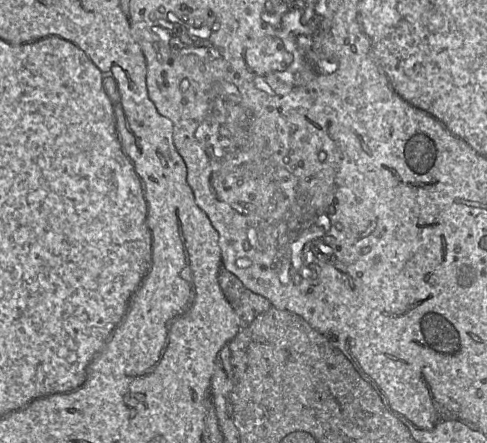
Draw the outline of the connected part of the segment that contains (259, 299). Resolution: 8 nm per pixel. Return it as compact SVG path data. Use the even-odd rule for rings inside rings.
M221 254L221 265L219 268L219 284L221 286L225 298L227 299L227 301L229 302L229 304L231 305L231 307L233 308L234 312L237 315L239 330L241 328L248 327L258 315L268 311L271 308L271 303L267 298L263 297L260 294L256 294L251 290L249 290L248 288L246 288L234 274L229 272L225 268L225 266L222 265L222 254Z

